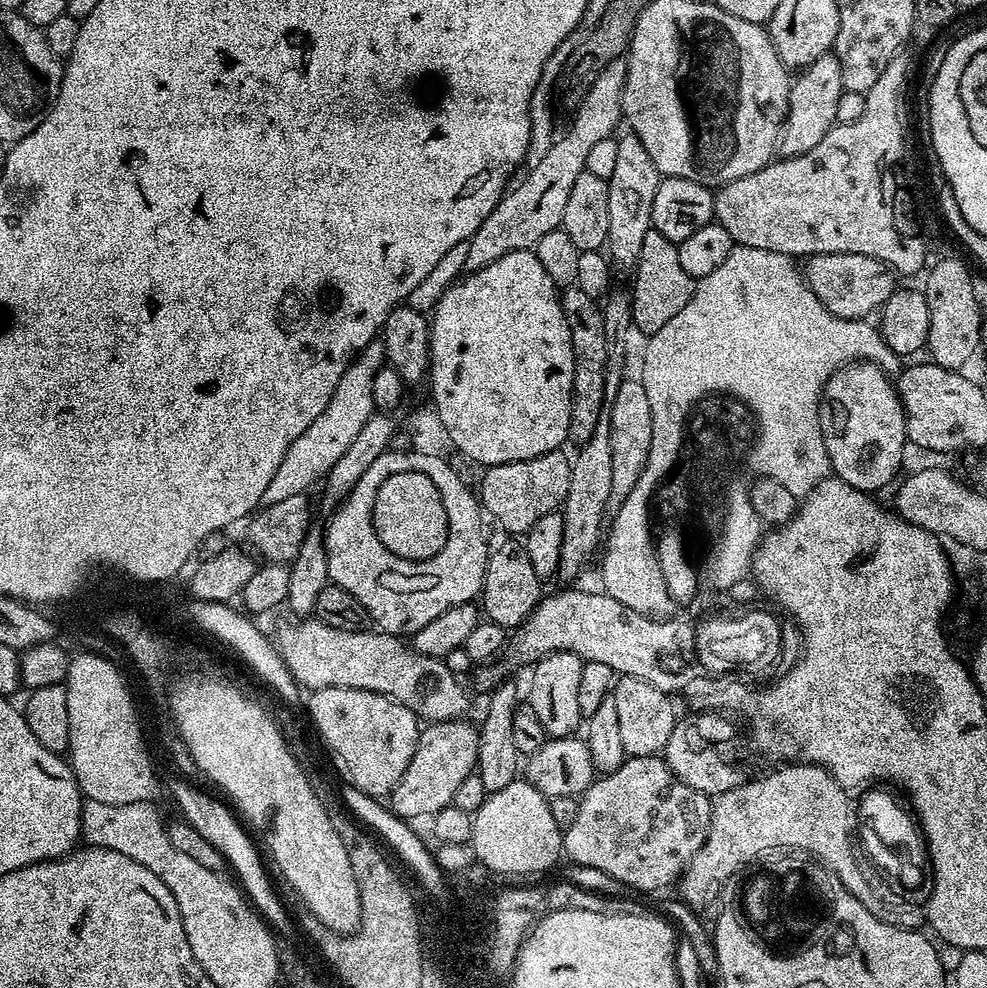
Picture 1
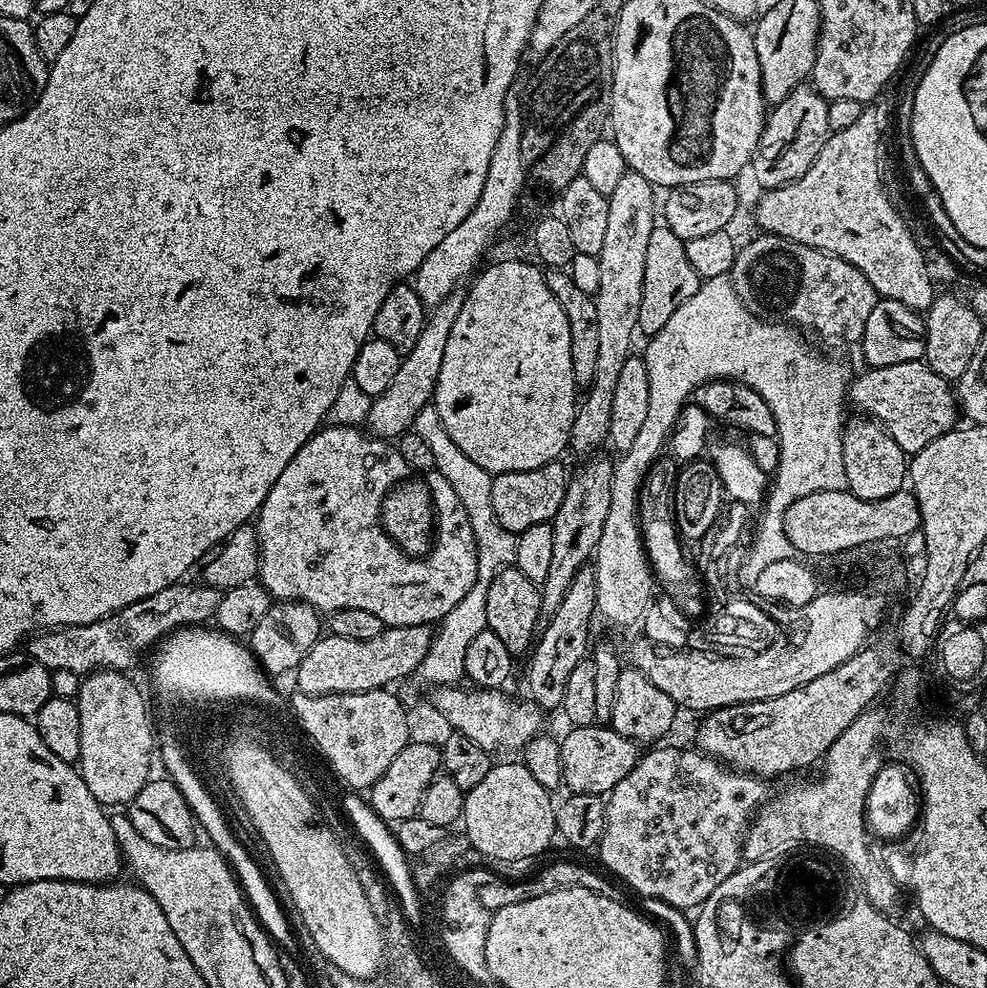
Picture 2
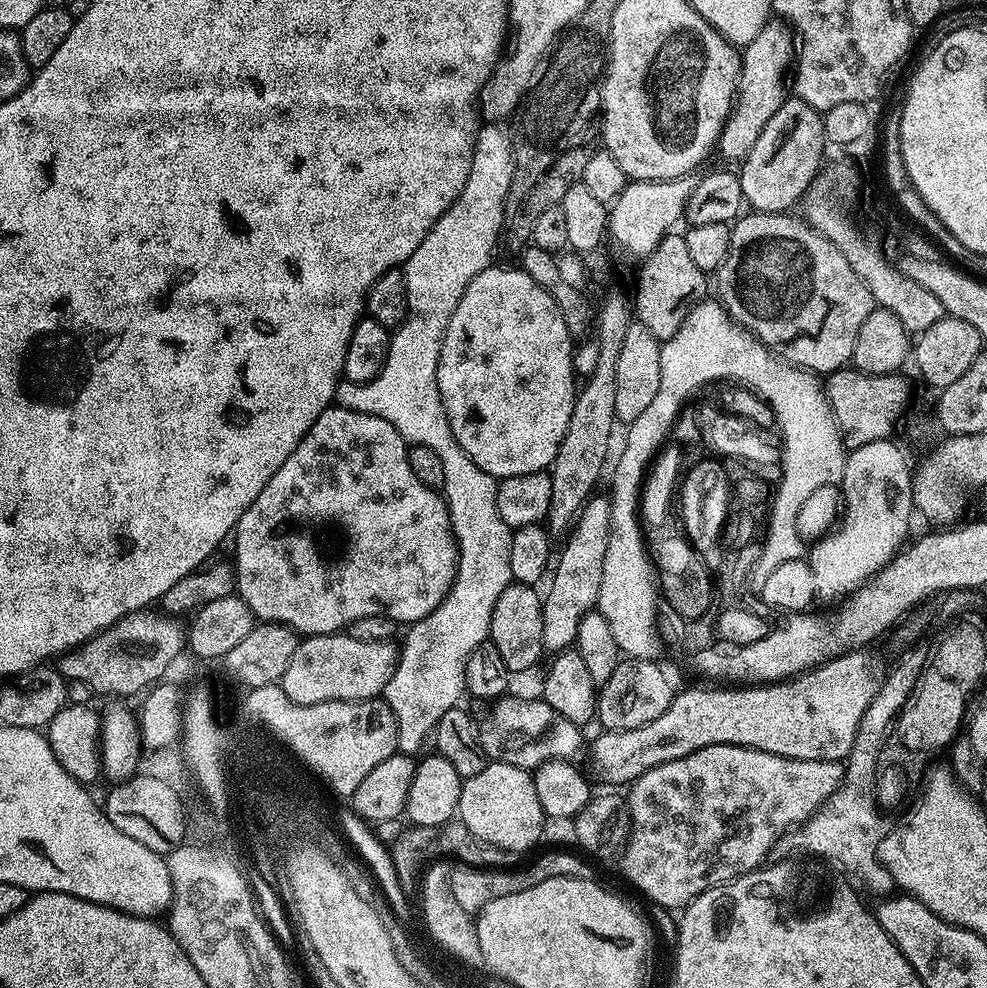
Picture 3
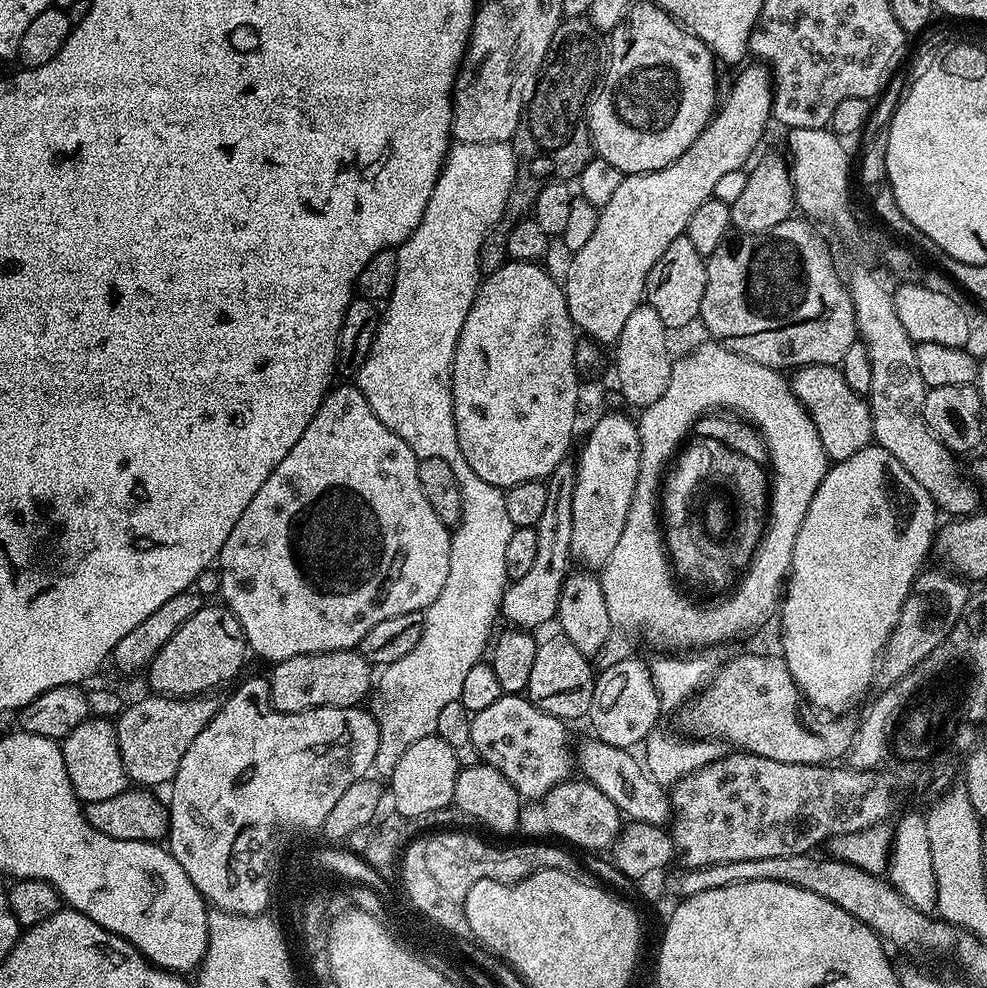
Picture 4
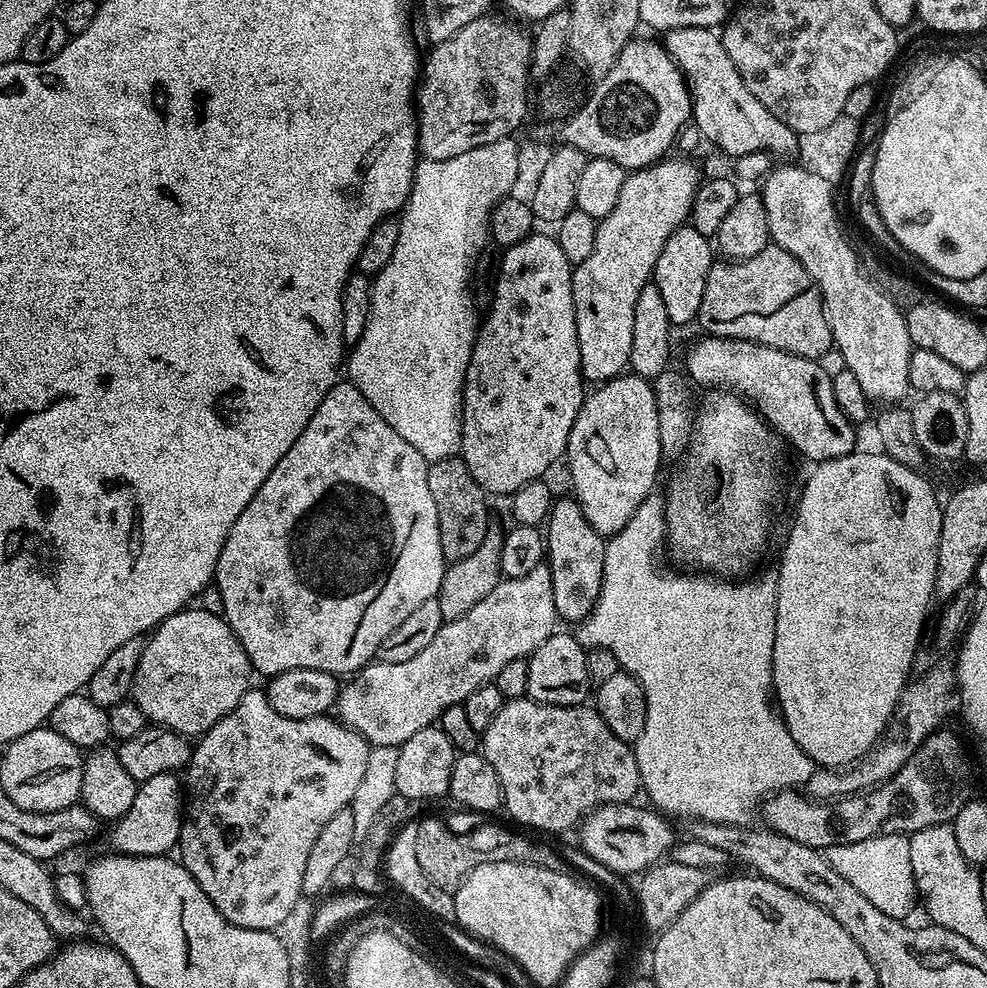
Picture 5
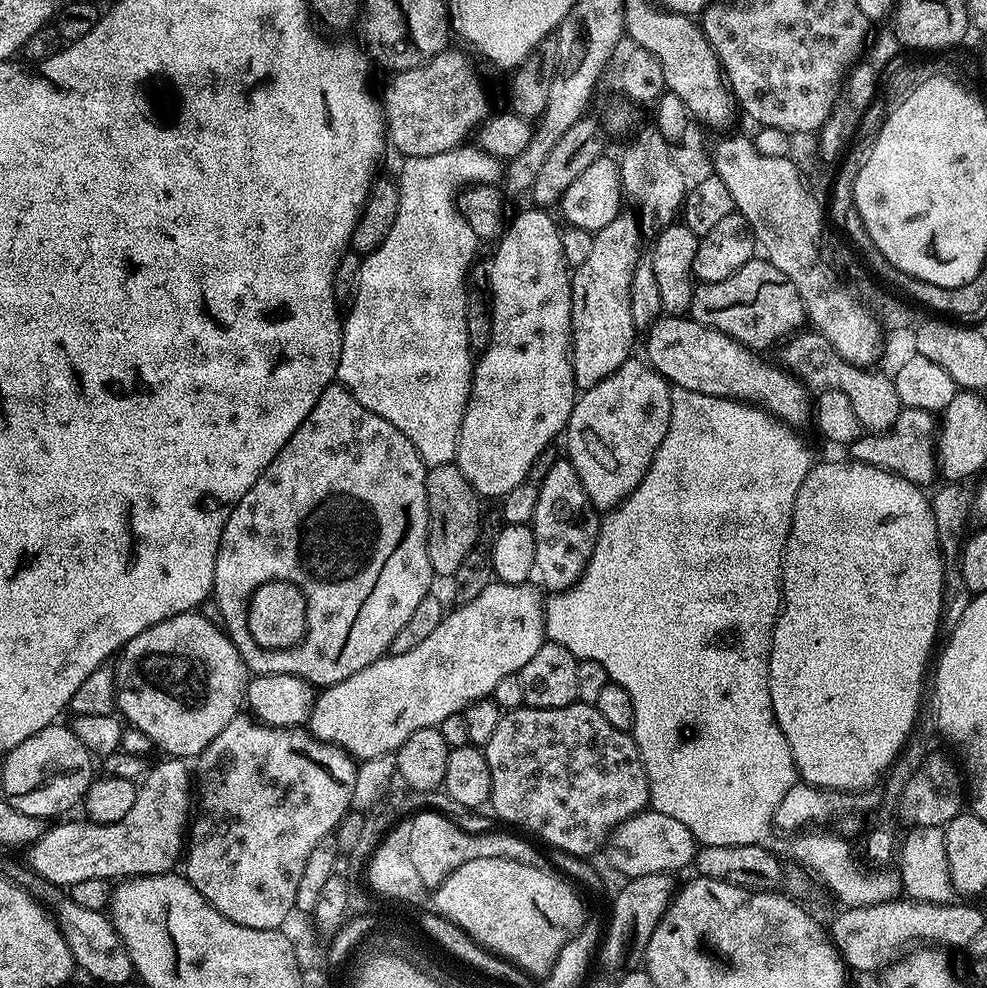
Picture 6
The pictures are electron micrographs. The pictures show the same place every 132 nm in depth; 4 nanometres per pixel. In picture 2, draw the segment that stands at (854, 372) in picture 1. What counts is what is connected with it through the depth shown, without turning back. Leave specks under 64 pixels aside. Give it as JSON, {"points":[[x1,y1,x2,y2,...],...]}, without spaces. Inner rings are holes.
{"points":[[871,418,856,419,860,420,849,419,845,423,842,438,842,462,846,462,848,491,860,499,886,498,905,487,909,466,906,453,881,424]]}

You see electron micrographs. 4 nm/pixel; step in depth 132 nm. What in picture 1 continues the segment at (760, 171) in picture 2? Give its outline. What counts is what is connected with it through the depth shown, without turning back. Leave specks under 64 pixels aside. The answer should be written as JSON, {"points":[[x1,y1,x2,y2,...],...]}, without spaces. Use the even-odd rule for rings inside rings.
{"points":[[832,53,822,54,813,64,799,73,800,76,791,81,788,89,788,116,780,129,778,152,781,157,806,154,806,150,814,150,822,138,836,124,838,114,838,98,845,92,842,86,842,66]]}

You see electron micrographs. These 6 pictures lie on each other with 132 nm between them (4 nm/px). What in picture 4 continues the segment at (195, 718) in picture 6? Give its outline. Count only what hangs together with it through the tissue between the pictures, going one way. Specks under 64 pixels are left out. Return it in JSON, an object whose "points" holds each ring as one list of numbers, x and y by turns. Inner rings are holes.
{"points":[[205,606,194,614,165,642,147,669,148,684,153,693,161,696,190,697,211,693,227,680,241,675,244,655,249,655,248,642,238,618,227,606]]}

